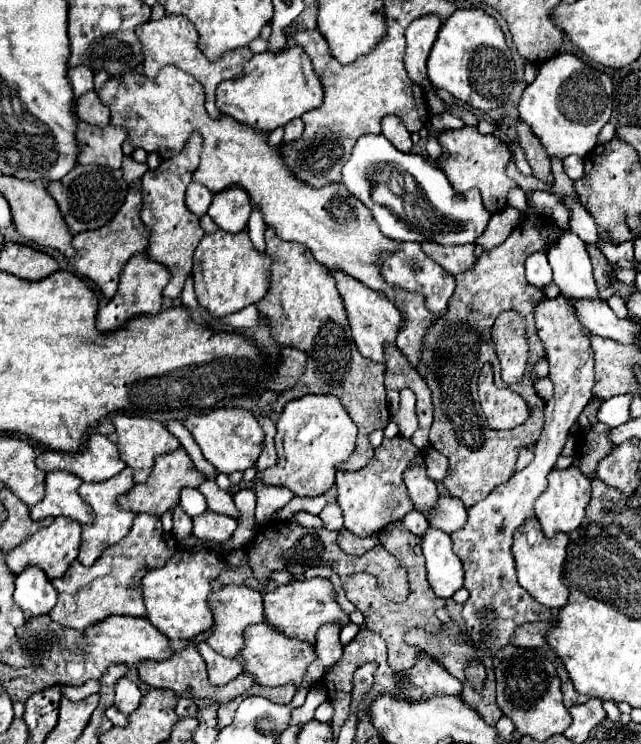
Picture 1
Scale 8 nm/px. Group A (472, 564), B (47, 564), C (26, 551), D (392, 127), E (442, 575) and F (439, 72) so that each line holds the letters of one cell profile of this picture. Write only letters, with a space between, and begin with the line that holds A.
A
B C
D
E
F

